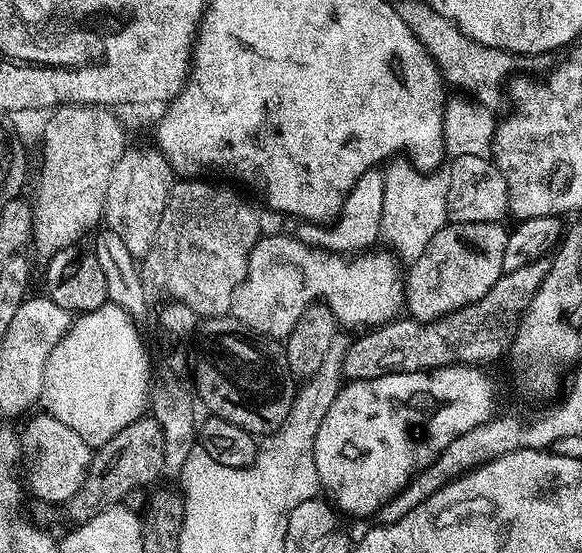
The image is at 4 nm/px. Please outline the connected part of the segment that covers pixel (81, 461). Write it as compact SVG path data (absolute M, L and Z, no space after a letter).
M41 411L37 417L33 418L27 427L27 437L25 435L25 445L29 450L31 448L31 470L25 477L26 484L31 484L31 489L43 501L60 501L66 503L71 497L83 486L83 480L87 478L87 468L91 462L92 446L85 443L85 439L81 439L81 435L77 435L77 431L73 431L73 427L65 427L65 423L61 423L57 418L52 417L50 413Z

